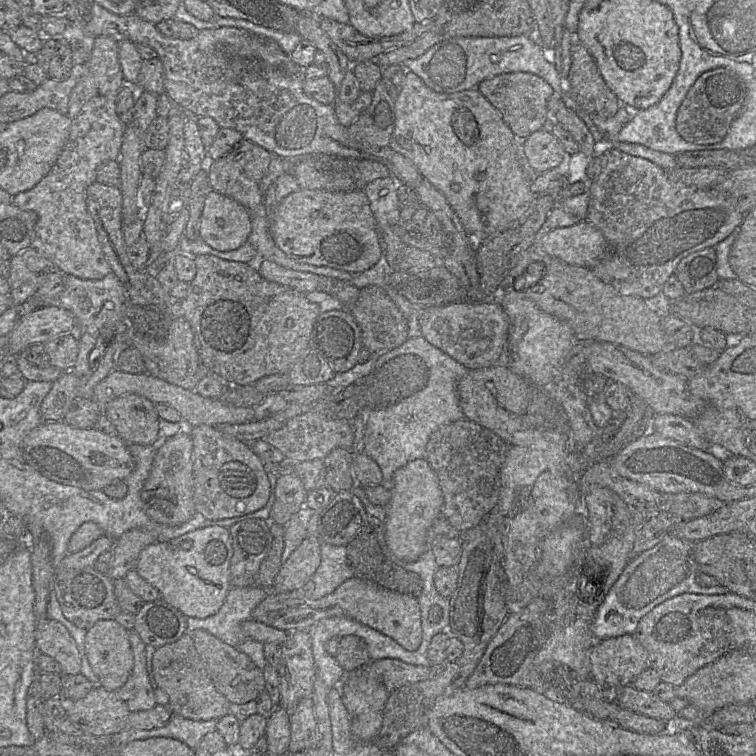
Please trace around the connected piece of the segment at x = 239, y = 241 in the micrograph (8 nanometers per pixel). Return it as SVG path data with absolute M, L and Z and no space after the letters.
M210 189L200 217L200 238L218 251L244 245L252 231L250 212L236 200Z

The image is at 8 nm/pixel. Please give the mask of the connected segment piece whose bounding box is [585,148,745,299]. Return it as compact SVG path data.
M612 148L599 156L602 172L589 189L588 213L585 221L598 228L606 240L604 254L591 270L596 277L613 286L623 295L650 299L661 293L665 282L675 272L679 262L691 253L715 247L735 229L744 215L731 201L718 197L709 189L685 186L670 180L668 171L648 159Z

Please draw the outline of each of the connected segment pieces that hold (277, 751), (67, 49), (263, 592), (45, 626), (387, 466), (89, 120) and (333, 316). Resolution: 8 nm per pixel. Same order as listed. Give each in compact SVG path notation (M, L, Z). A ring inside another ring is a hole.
M278 705L267 718L264 736L268 750L272 755L281 755L288 752L290 742L290 721L286 710Z
M46 37L40 51L32 57L46 72L49 79L66 79L73 67L73 53L67 39Z
M262 587L230 588L221 608L204 619L187 618L187 631L203 629L234 648L245 640L242 623L252 619L257 605L265 599L271 589Z
M47 616L36 621L36 648L40 654L55 659L65 675L79 674L81 659L75 640L59 621Z
M426 341L427 345L419 344L419 348L413 348L410 353L419 355L429 368L429 379L427 386L404 399L403 401L389 407L376 408L370 411L369 419L363 438L363 453L372 458L380 467L383 482L382 485L391 488L394 473L415 459L425 459L425 450L430 435L439 427L464 418L459 398L456 391L458 381L466 375L468 369L450 357L448 354Z
M108 36L96 37L91 56L84 63L84 73L70 95L70 135L59 158L33 189L12 196L14 205L37 215L31 247L53 262L62 274L83 280L99 280L112 273L87 210L86 190L96 181L98 166L105 161L118 161L120 156L126 125L116 113L116 98L124 82L118 42Z
M330 310L318 315L309 347L320 352L335 373L350 370L358 363L363 348L361 331L349 310Z

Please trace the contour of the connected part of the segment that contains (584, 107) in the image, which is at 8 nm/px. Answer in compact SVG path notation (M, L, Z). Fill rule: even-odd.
M576 35L576 41L573 43L571 47L571 67L569 69L569 74L567 78L561 77L561 97L565 105L575 111L584 111L591 118L593 115L598 115L603 119L609 119L615 116L621 107L620 100L613 93L613 91L607 85L605 79L603 78L599 67L596 63L594 56L590 53L590 51L578 41L578 37Z

